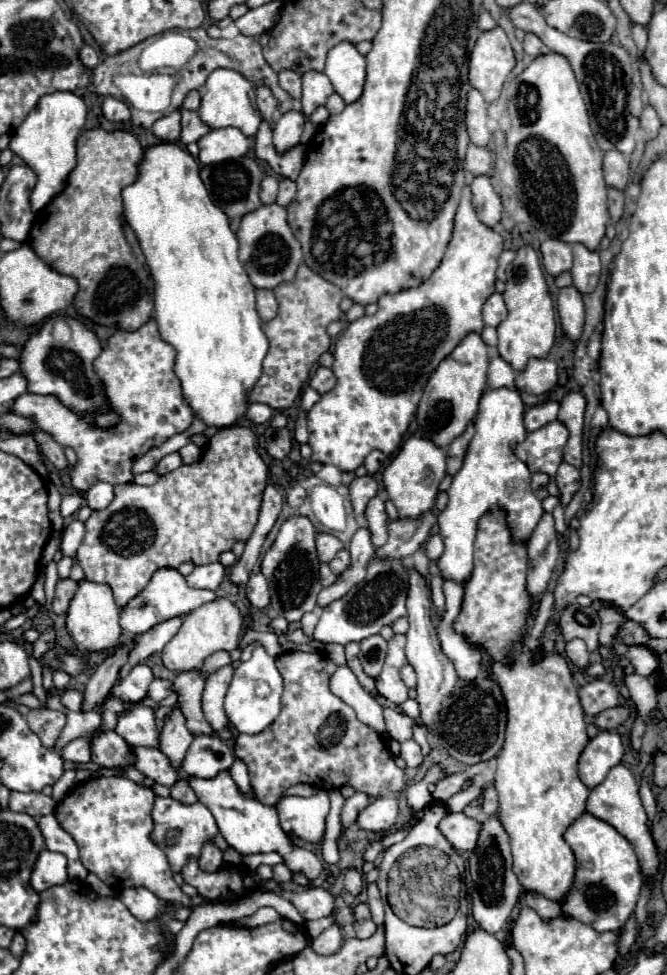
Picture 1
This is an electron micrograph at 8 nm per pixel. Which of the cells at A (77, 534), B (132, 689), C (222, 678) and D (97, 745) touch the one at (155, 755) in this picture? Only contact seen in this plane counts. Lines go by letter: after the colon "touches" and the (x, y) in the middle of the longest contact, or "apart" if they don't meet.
A: apart
B: apart
C: apart
D: touches (132, 755)

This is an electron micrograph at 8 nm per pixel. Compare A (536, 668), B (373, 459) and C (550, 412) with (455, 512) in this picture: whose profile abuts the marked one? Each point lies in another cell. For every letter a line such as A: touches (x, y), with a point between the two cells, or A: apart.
A: touches (476, 531)
B: apart
C: touches (523, 422)

